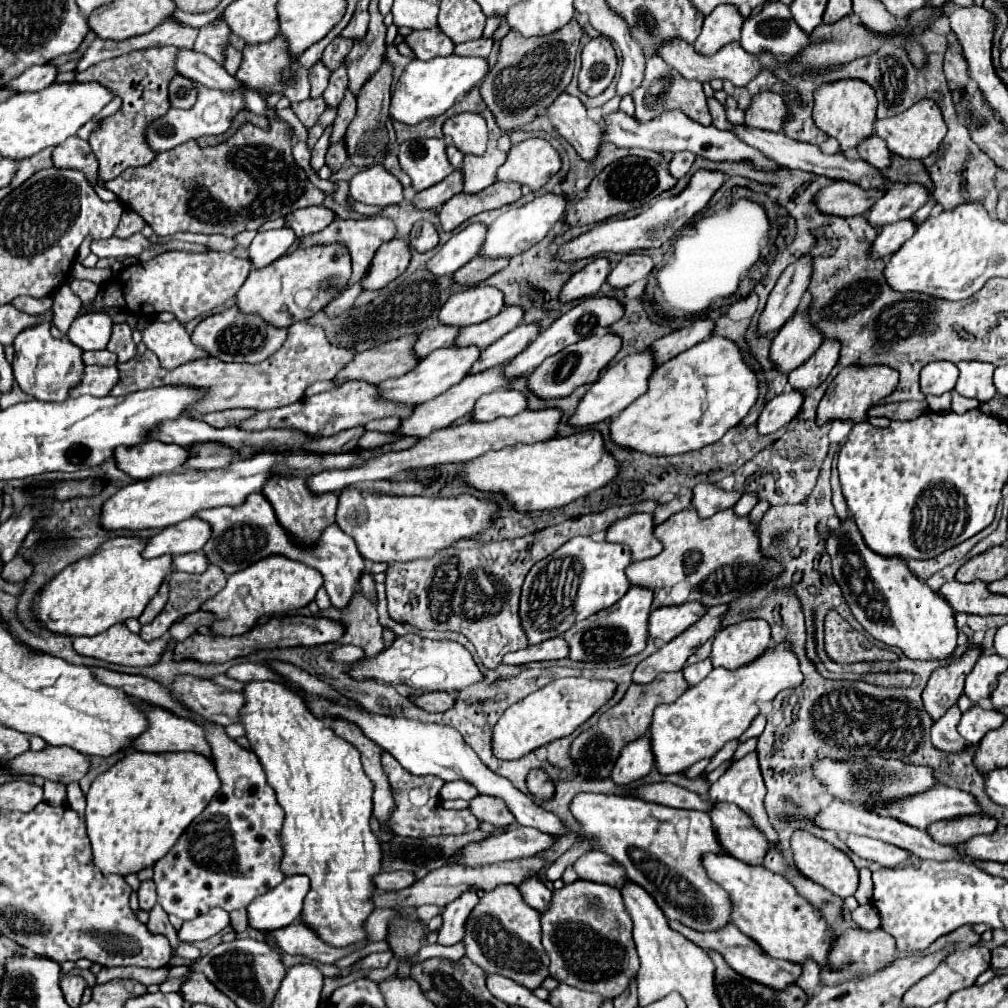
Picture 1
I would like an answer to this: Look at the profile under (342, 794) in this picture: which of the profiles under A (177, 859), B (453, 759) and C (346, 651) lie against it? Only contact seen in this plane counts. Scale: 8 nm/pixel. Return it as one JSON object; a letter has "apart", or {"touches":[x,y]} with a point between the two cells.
{"A":{"touches":[278,804]},"B":{"touches":[310,708]},"C":"apart"}

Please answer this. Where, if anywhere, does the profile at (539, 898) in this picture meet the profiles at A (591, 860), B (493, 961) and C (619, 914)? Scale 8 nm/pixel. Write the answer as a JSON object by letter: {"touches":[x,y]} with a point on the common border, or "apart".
{"A":"apart","B":{"touches":[526,902]},"C":{"touches":[548,903]}}

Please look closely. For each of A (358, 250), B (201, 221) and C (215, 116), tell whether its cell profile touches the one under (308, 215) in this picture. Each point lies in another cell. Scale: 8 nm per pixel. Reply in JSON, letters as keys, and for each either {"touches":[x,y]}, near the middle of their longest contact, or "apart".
{"A":{"touches":[319,230]},"B":{"touches":[302,207]},"C":"apart"}

